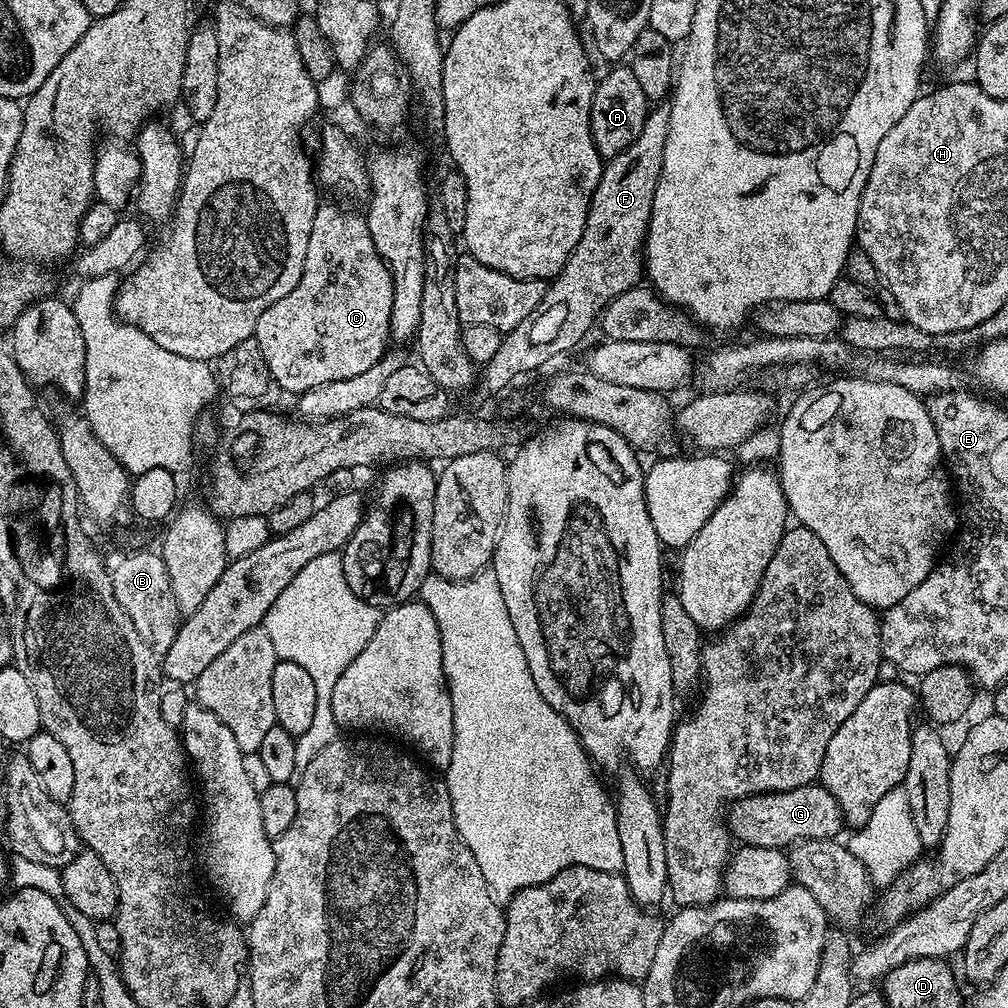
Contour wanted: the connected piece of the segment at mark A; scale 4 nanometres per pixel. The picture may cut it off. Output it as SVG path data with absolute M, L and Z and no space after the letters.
M612 66L604 77L596 80L594 98L590 106L590 134L601 158L611 158L622 154L638 134L650 111L650 101L642 94L642 85L634 78L631 67Z

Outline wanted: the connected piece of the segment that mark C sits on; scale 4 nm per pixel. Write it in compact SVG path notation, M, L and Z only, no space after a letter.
M321 203L314 214L314 226L310 226L310 242L306 246L306 262L302 266L302 278L298 278L298 286L286 294L286 298L278 298L274 306L262 310L262 318L258 318L255 338L261 348L262 358L269 368L271 383L276 388L280 387L284 392L299 394L306 390L314 390L318 386L326 386L326 382L342 382L342 378L354 378L364 371L370 370L382 359L386 351L386 345L390 337L390 310L392 309L392 299L394 298L394 286L392 285L392 275L386 266L386 262L378 254L374 242L368 233L368 221L363 215L356 212L347 212L344 208L339 208L336 204Z

